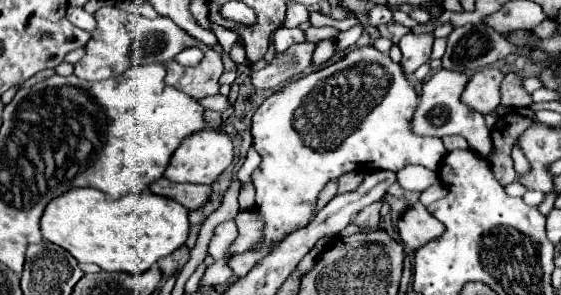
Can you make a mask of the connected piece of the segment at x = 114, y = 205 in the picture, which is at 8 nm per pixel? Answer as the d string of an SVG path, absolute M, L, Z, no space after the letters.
M69 189L51 199L41 215L41 235L69 251L79 263L95 263L103 271L143 273L161 257L187 241L187 209L151 191L131 193L117 201L97 189Z

